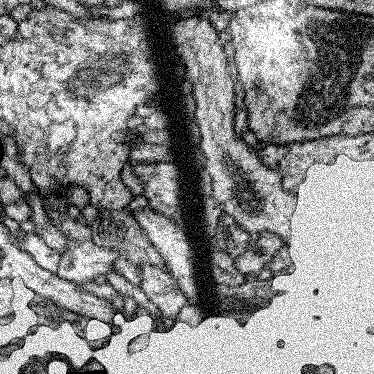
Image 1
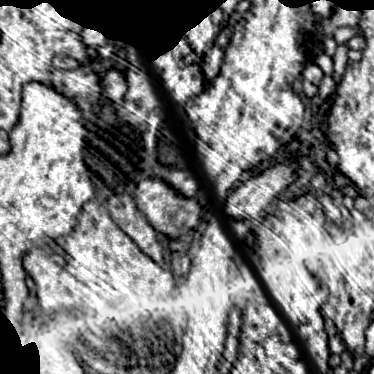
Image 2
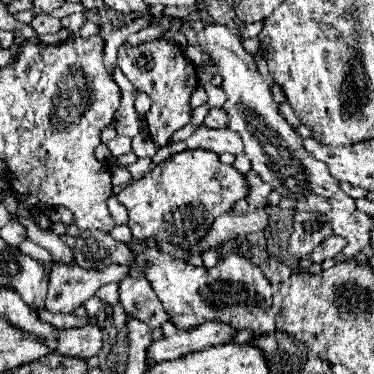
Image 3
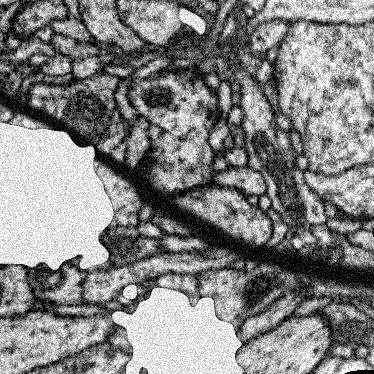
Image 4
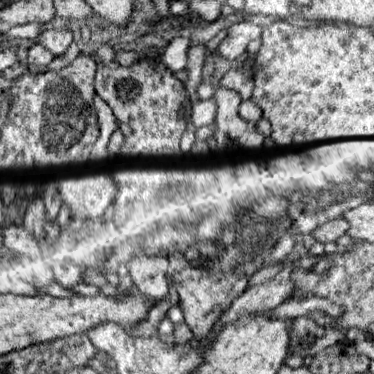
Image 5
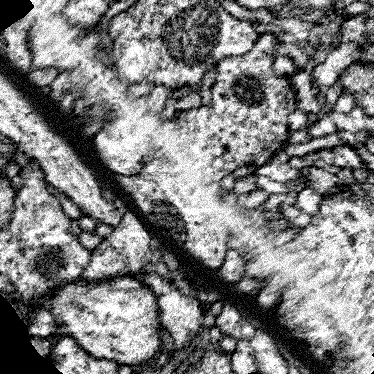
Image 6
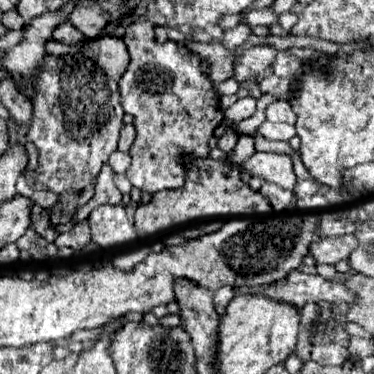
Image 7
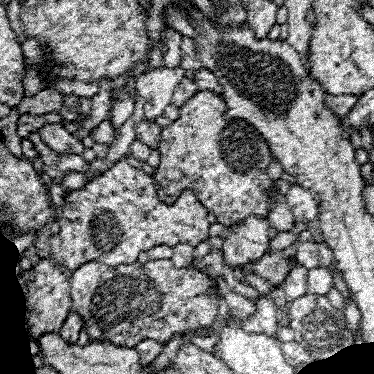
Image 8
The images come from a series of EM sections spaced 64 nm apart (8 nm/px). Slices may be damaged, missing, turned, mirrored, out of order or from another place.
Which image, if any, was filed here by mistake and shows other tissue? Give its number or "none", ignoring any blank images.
2

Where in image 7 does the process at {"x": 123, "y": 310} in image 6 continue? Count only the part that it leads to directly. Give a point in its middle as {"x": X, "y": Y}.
{"x": 257, "y": 332}

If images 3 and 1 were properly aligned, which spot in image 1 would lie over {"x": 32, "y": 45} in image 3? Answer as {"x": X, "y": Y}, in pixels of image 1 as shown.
{"x": 59, "y": 8}

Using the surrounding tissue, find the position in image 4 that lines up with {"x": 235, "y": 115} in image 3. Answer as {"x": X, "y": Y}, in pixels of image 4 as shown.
{"x": 254, "y": 154}

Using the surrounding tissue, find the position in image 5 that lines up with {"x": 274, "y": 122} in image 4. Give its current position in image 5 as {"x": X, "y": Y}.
{"x": 244, "y": 114}

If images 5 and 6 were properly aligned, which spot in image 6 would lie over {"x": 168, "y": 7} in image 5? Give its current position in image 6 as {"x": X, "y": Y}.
{"x": 346, "y": 81}

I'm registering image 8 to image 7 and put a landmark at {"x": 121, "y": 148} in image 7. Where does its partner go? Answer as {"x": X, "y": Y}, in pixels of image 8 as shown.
{"x": 171, "y": 255}

